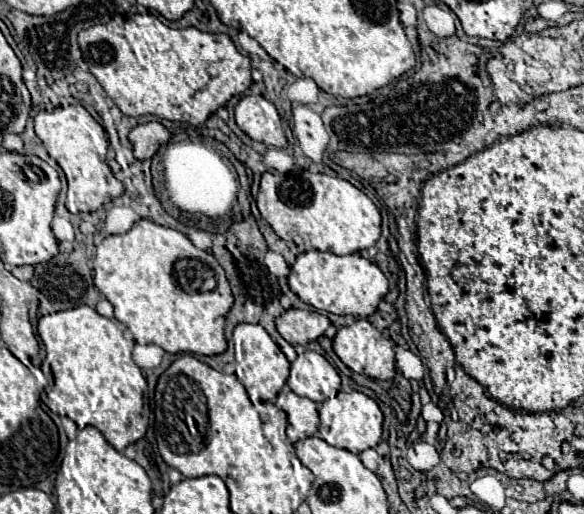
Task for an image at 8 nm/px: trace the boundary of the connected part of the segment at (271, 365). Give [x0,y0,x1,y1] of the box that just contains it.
[232,323,290,401]

